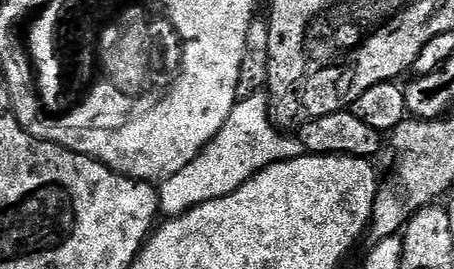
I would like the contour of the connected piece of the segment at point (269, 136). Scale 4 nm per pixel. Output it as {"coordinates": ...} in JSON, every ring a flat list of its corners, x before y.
{"coordinates":[[264,90,256,91,246,99,238,99,223,129,219,129,217,136,197,154,195,161,191,161,191,165,183,165,179,173,160,184,160,214,165,217,181,215,201,203,235,193,239,185,272,163,297,159,303,153,301,144,296,138,288,139,285,135,288,134,282,133,269,120,269,97]]}

